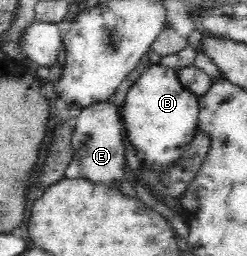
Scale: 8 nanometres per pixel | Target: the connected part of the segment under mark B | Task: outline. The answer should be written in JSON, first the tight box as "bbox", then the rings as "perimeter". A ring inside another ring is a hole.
{"bbox":[121,63,199,174],"perimeter":[[[158,63],[152,64],[130,86],[121,111],[128,141],[136,149],[141,166],[146,166],[148,170],[152,170],[156,174],[167,174],[169,169],[179,162],[186,146],[191,144],[194,136],[198,133],[199,98],[182,85],[177,71],[176,67],[164,67]]]}

